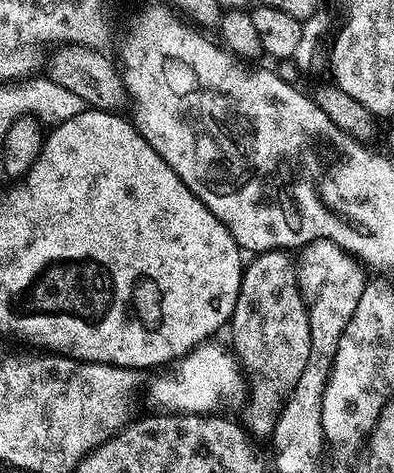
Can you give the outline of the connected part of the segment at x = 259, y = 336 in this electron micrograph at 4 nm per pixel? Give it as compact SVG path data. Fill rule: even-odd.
M270 249L246 262L229 330L235 336L233 351L249 378L245 425L256 438L272 436L279 410L308 362L311 343L307 310L307 299L299 287L297 261L288 250Z

